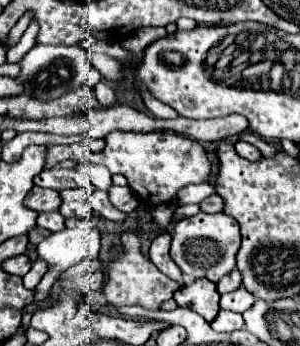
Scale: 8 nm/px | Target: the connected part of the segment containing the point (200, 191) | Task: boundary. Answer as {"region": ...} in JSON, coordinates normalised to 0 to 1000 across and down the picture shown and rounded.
{"region":[[[677,526],[677,532],[643,532],[643,538],[617,538],[590,555],[590,590],[663,590],[670,578],[683,578],[690,566],[703,566],[717,549],[703,532]]]}

